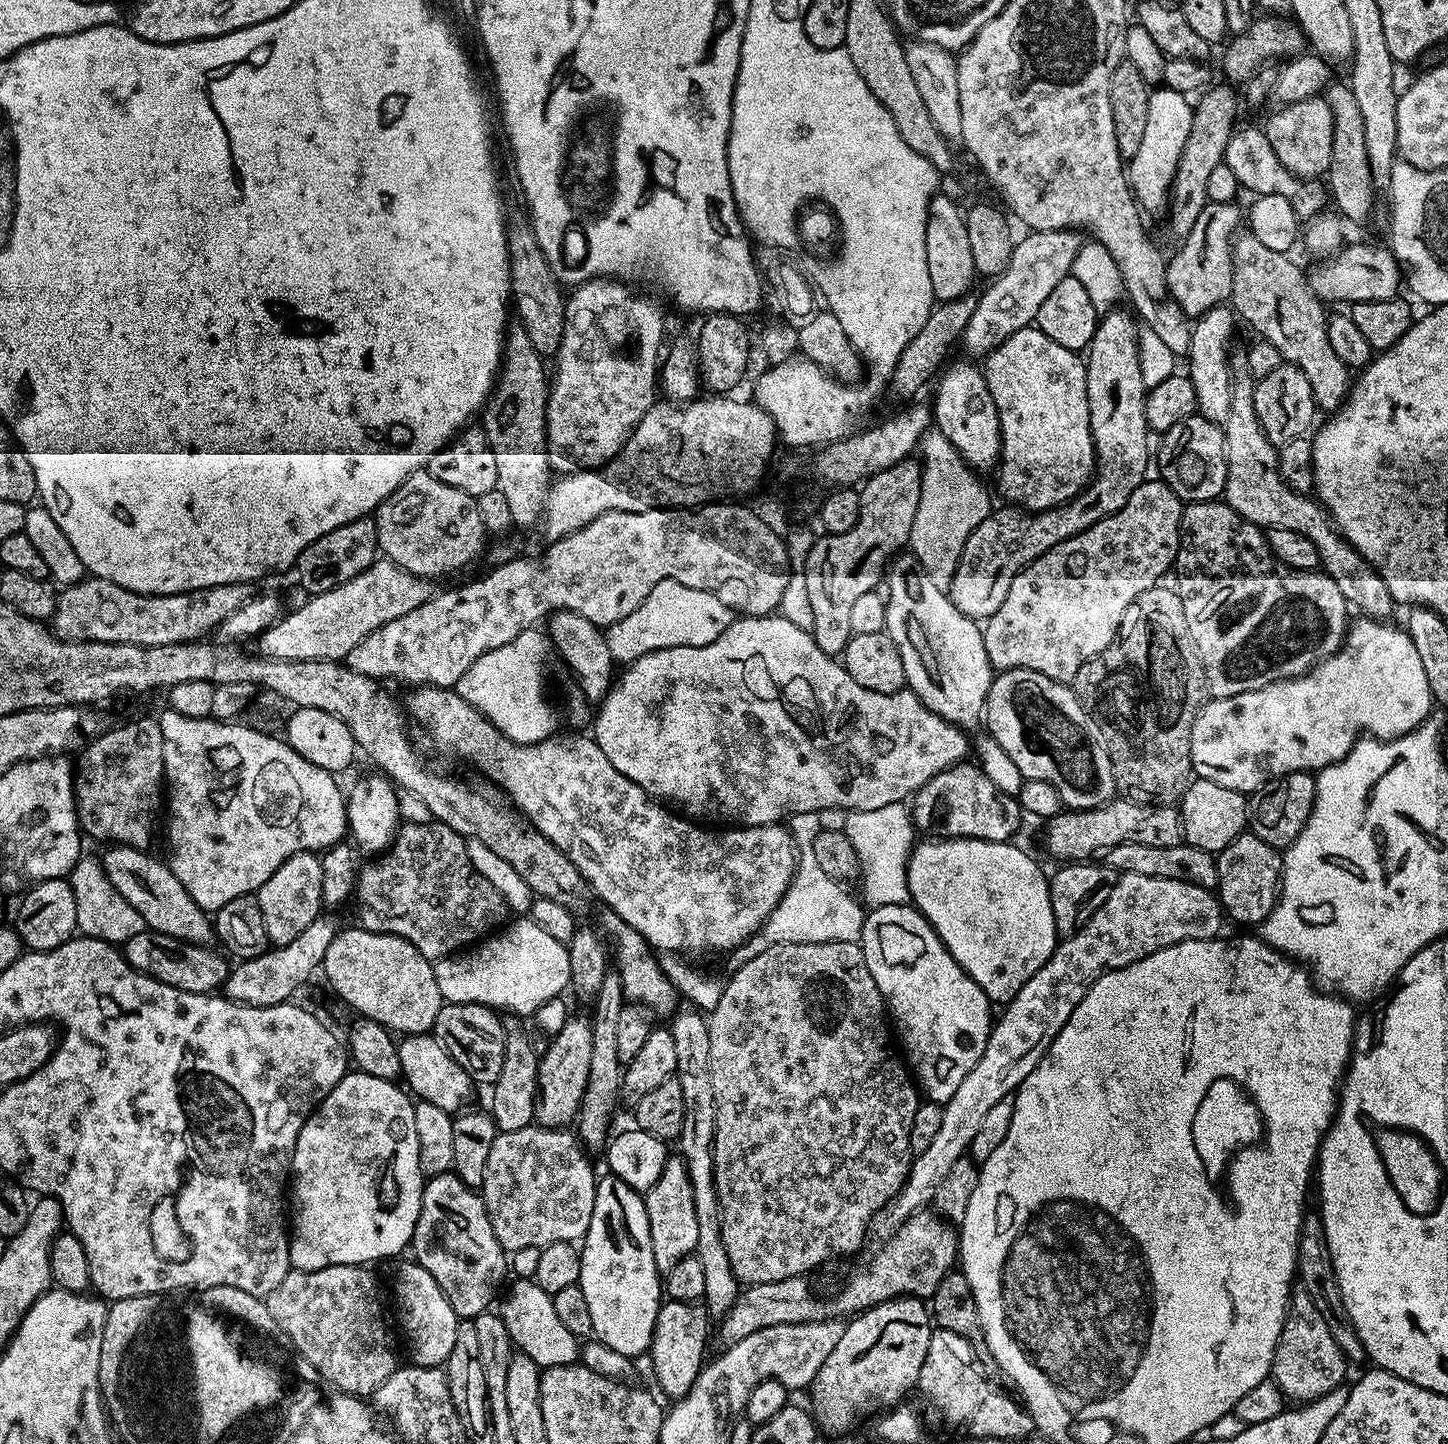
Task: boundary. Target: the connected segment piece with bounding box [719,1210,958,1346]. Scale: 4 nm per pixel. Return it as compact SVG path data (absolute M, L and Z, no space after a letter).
M921 1210L914 1213L889 1236L892 1237L873 1254L872 1261L865 1268L854 1269L833 1296L823 1296L808 1281L807 1275L747 1285L734 1306L730 1306L730 1310L719 1321L721 1345L742 1342L746 1334L754 1334L766 1326L852 1318L898 1296L930 1298L934 1290L938 1290L938 1282L942 1282L942 1278L946 1278L946 1274L957 1267L957 1229L937 1216L935 1211Z

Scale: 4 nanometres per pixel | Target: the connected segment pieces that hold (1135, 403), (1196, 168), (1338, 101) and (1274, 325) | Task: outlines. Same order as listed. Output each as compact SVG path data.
M1108 310L1099 317L1094 338L1088 343L1088 347L1086 349L1086 394L1088 395L1088 405L1090 406L1092 445L1096 451L1096 467L1093 471L1092 479L1088 481L1088 485L1086 485L1084 489L1074 497L1074 499L1066 501L1065 504L1059 504L1053 508L1047 508L1041 512L1029 512L1019 506L1003 506L1004 508L997 507L995 510L989 512L988 517L984 519L984 521L982 521L975 530L973 530L970 534L970 538L966 538L966 546L958 558L958 566L954 570L954 578L950 583L948 583L946 591L948 593L948 597L951 598L954 607L956 607L956 609L964 616L969 616L972 620L977 622L987 622L994 614L994 610L998 610L998 606L1002 606L1002 601L1006 599L1006 593L1010 590L1010 582L1014 582L1014 578L1019 574L1019 572L1026 570L1026 566L1030 566L1038 558L1042 558L1042 554L1046 554L1050 550L1054 550L1054 546L1058 546L1070 538L1074 538L1078 534L1082 534L1086 530L1090 530L1090 526L1094 526L1094 522L1102 522L1102 518L1106 518L1110 514L1114 514L1118 510L1122 510L1122 506L1126 506L1126 501L1129 500L1130 494L1134 494L1134 490L1138 490L1138 486L1144 483L1146 477L1149 475L1148 464L1150 468L1150 448L1148 452L1148 436L1150 437L1150 429L1146 422L1146 406L1144 405L1146 389L1144 387L1144 379L1142 378L1142 366L1140 365L1140 334L1138 331L1138 324L1131 315L1128 317L1126 313L1116 311L1120 310Z
M1209 87L1199 97L1201 100L1195 101L1192 109L1190 134L1186 134L1186 146L1182 146L1182 154L1178 158L1178 170L1174 174L1172 195L1166 209L1168 224L1172 227L1172 232L1177 238L1188 236L1190 230L1194 230L1194 221L1197 220L1198 214L1202 214L1202 210L1210 202L1208 195L1210 174L1214 174L1214 166L1224 163L1226 142L1230 142L1233 131L1238 124L1238 121L1236 121L1237 93L1235 96L1232 93L1235 91L1231 87L1223 87Z
M1329 83L1326 99L1334 118L1334 142L1332 157L1326 173L1326 188L1336 199L1335 211L1345 221L1364 220L1372 212L1372 203L1378 196L1378 190L1372 185L1370 162L1366 158L1366 126L1362 126L1362 110L1354 99L1351 87L1347 83Z
M1251 234L1239 236L1231 241L1234 286L1230 304L1235 315L1243 323L1245 320L1259 339L1278 346L1281 357L1310 378L1310 390L1314 390L1316 406L1321 413L1335 412L1348 398L1350 370L1342 358L1334 354L1330 338L1326 338L1325 305L1312 293L1307 275L1303 271L1300 273L1299 266L1291 264L1285 253L1270 250Z

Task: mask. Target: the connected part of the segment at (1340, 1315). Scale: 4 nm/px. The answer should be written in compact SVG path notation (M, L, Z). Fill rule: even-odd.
M1305 1211L1302 1218L1302 1226L1298 1234L1298 1254L1296 1255L1296 1274L1298 1277L1299 1287L1314 1298L1314 1306L1318 1306L1318 1311L1322 1318L1326 1318L1326 1326L1330 1326L1330 1334L1334 1334L1334 1342L1343 1350L1345 1357L1349 1361L1363 1361L1365 1359L1364 1347L1360 1344L1356 1336L1354 1326L1344 1309L1344 1303L1338 1290L1338 1278L1334 1274L1332 1265L1332 1255L1330 1246L1326 1242L1326 1230L1324 1229L1324 1220L1320 1217L1319 1211Z

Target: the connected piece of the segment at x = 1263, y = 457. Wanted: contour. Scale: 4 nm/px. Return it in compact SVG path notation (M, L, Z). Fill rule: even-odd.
M1233 351L1230 363L1234 373L1232 381L1232 401L1230 402L1230 418L1222 425L1228 451L1228 469L1226 470L1226 486L1223 499L1242 518L1251 524L1258 524L1267 530L1281 528L1294 530L1294 534L1302 534L1302 538L1310 538L1314 542L1314 550L1318 550L1320 568L1342 590L1342 598L1348 600L1353 609L1358 608L1365 617L1387 621L1394 609L1394 601L1386 582L1376 573L1370 562L1350 546L1350 542L1342 536L1332 517L1328 515L1323 504L1311 495L1294 491L1280 477L1280 457L1277 445L1270 443L1261 430L1258 414L1254 412L1254 380L1248 375L1248 358L1243 351Z

